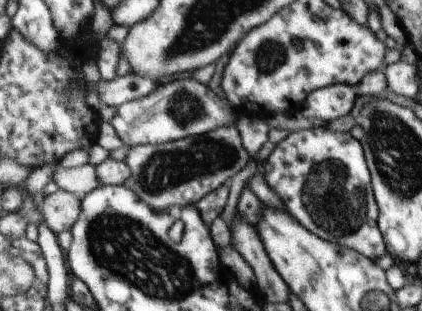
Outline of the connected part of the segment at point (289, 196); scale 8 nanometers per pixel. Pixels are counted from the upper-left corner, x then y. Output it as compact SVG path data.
M327 127L292 131L262 163L265 182L301 226L321 238L376 260L388 254L377 228L377 204L363 146L351 133Z

